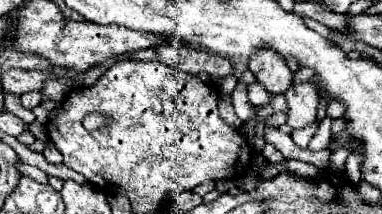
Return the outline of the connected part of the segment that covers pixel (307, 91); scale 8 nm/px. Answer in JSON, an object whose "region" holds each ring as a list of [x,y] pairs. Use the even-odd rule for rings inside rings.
{"region":[[[313,82],[295,84],[285,92],[287,98],[287,124],[293,130],[301,130],[313,126],[317,122],[317,106],[319,106],[319,90]]]}

